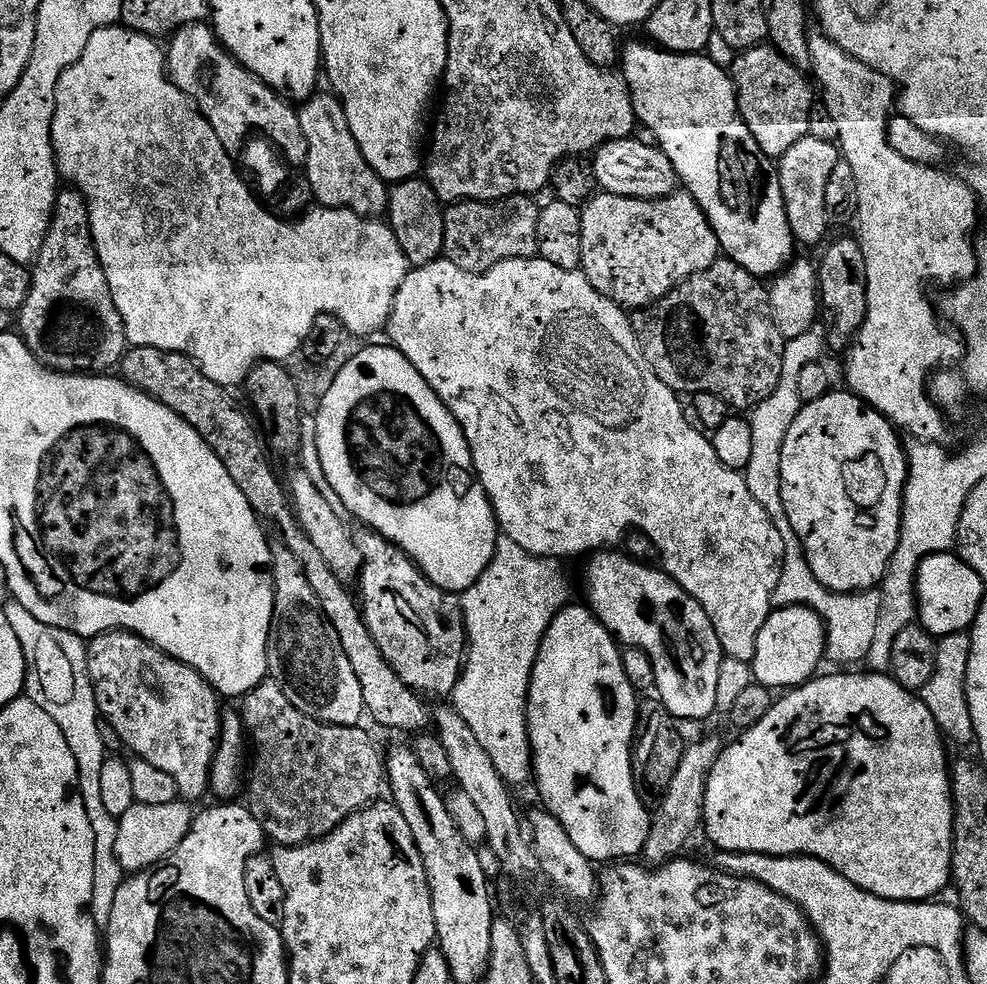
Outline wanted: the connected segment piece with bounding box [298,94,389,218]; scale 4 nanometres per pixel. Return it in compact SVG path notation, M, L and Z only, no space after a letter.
M317 94L298 108L308 147L306 175L313 187L315 203L325 208L348 208L359 216L383 217L388 206L389 185L362 158L340 100L334 94L327 95Z

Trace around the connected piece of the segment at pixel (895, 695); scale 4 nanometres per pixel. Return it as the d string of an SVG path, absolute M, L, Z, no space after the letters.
M863 674L864 676L824 676L817 675L806 684L800 685L799 688L793 688L785 691L784 696L775 701L770 710L770 714L766 714L766 718L762 718L762 722L758 722L758 726L741 731L739 733L740 740L736 740L732 745L725 747L721 751L720 757L714 762L714 766L708 775L706 782L706 798L704 799L704 819L702 821L703 831L708 831L708 836L717 844L720 852L753 852L754 854L762 854L763 856L813 856L816 860L821 860L826 866L830 866L838 874L842 874L842 878L846 878L850 882L854 882L854 886L858 886L862 890L866 890L870 894L874 894L883 900L902 900L905 902L928 902L936 896L944 887L949 887L952 880L952 831L954 830L954 818L956 811L952 805L950 798L950 785L947 776L947 752L945 737L942 735L938 722L934 722L934 714L930 714L930 710L926 710L926 702L921 700L919 695L914 692L907 692L905 688L897 681L893 680L888 674Z

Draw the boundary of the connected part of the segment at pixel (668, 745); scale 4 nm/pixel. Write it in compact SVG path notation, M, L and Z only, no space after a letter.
M648 698L639 705L636 717L636 735L632 745L632 777L638 790L638 798L643 804L658 806L664 801L666 790L670 790L670 782L674 782L674 774L678 774L678 762L682 762L686 739L679 732L678 721L666 710L659 699Z

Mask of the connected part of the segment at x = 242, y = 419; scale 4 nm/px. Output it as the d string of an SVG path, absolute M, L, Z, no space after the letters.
M133 348L125 351L124 359L118 365L119 375L127 384L137 388L139 392L146 392L158 402L162 402L174 414L181 416L207 444L212 447L214 454L226 466L230 478L246 494L246 502L256 511L261 521L269 525L276 524L280 531L279 539L288 547L290 554L302 562L306 570L306 579L310 581L310 587L334 630L338 630L338 642L342 642L342 650L346 650L346 658L350 658L350 666L354 669L354 675L358 678L358 686L362 686L362 698L364 699L365 713L376 724L384 728L393 728L396 732L412 732L420 734L431 729L434 724L434 716L423 704L421 693L415 691L389 666L382 652L378 650L378 644L370 634L370 630L364 621L364 613L349 589L330 570L330 566L322 559L320 551L310 542L308 535L300 528L296 520L296 513L292 510L289 493L285 485L276 477L272 464L268 461L269 449L254 423L253 417L247 411L236 405L233 393L227 388L218 386L218 382L210 382L206 374L189 356L183 356L180 352L167 352L157 348Z

